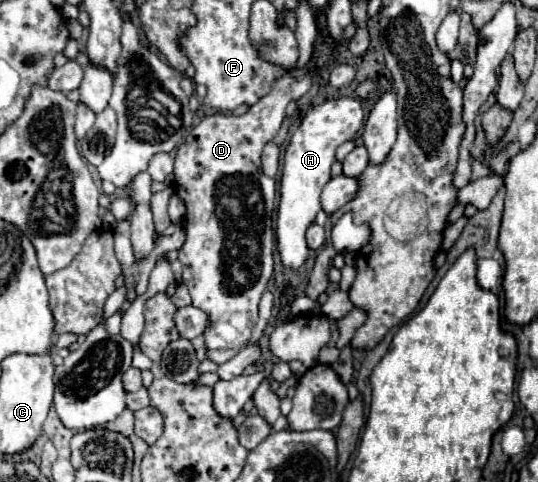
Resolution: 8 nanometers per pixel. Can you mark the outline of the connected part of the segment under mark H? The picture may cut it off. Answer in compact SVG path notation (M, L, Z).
M339 97L325 101L321 105L311 107L301 125L293 133L285 157L283 157L283 171L281 171L281 203L277 211L277 249L281 263L289 269L299 269L307 259L307 243L305 231L315 221L315 215L321 211L321 189L331 179L331 165L335 161L335 151L345 141L353 139L353 135L363 125L363 107L359 99L353 97Z

